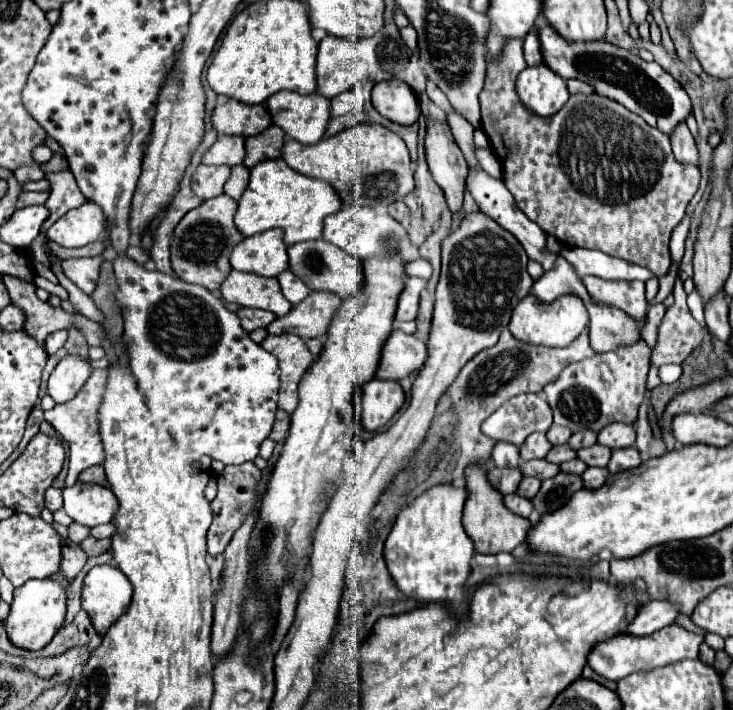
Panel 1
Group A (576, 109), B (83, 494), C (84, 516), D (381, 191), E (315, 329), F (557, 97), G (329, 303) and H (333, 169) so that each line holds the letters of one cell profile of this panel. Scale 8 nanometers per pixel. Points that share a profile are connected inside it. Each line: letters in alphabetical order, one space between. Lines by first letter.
A
B C
D H
E G
F

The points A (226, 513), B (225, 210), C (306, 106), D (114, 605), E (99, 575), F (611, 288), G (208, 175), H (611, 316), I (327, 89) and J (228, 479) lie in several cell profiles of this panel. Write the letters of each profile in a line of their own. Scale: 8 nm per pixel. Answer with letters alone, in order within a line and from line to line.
A J
B
C
D E
F
G
H
I

